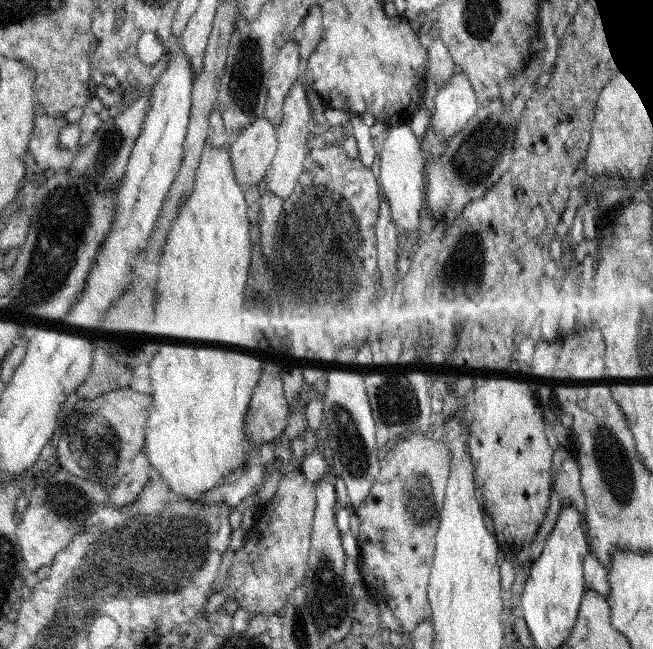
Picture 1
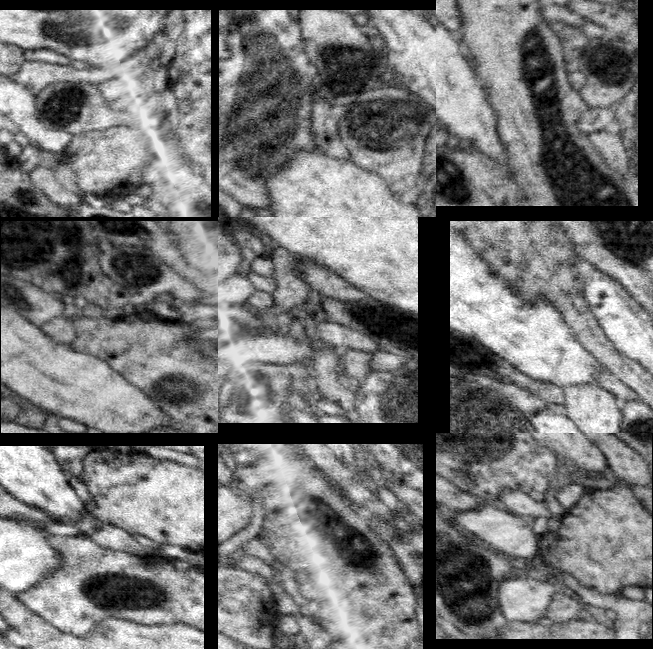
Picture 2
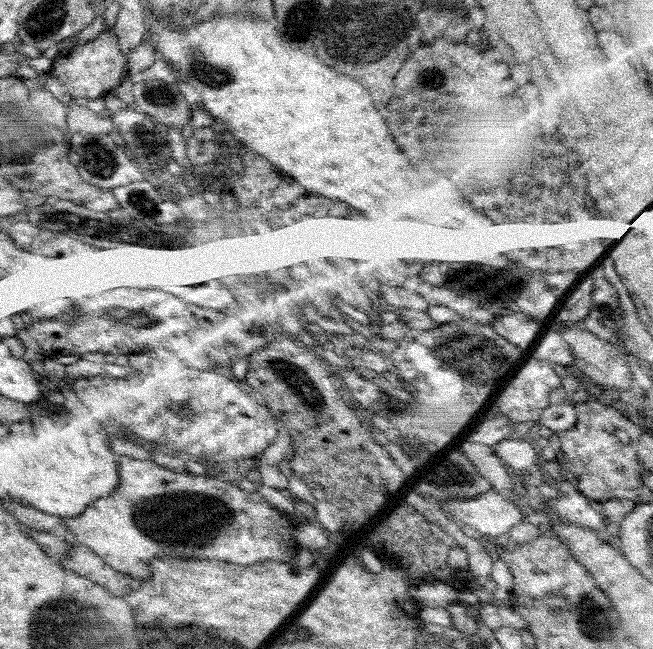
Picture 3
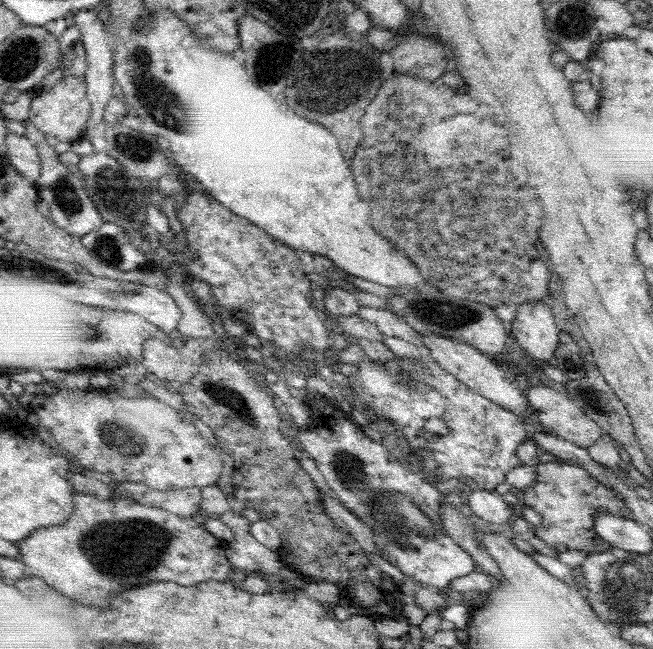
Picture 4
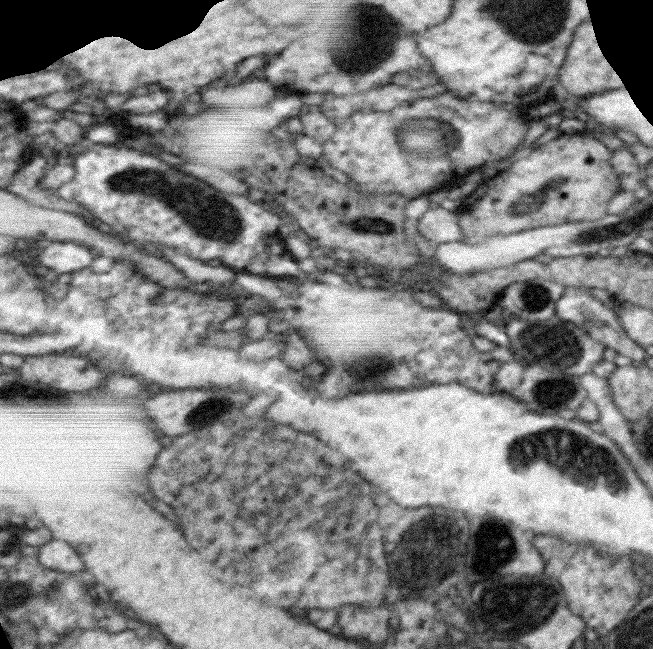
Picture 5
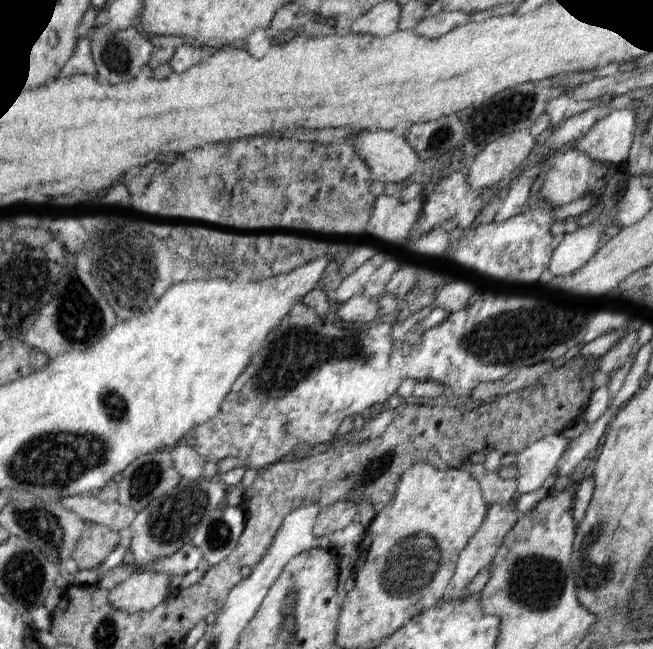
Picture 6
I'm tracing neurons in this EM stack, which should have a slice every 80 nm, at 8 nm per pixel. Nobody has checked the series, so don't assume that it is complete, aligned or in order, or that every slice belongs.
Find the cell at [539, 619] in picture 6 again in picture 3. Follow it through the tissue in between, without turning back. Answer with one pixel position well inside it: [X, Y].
[152, 511]

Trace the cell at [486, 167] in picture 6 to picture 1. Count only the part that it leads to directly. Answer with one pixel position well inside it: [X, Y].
[284, 72]

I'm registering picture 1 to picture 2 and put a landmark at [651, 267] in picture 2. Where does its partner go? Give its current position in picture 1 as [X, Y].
[94, 173]

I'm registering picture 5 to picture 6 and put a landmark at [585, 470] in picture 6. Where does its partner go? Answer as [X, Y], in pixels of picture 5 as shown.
[242, 73]

